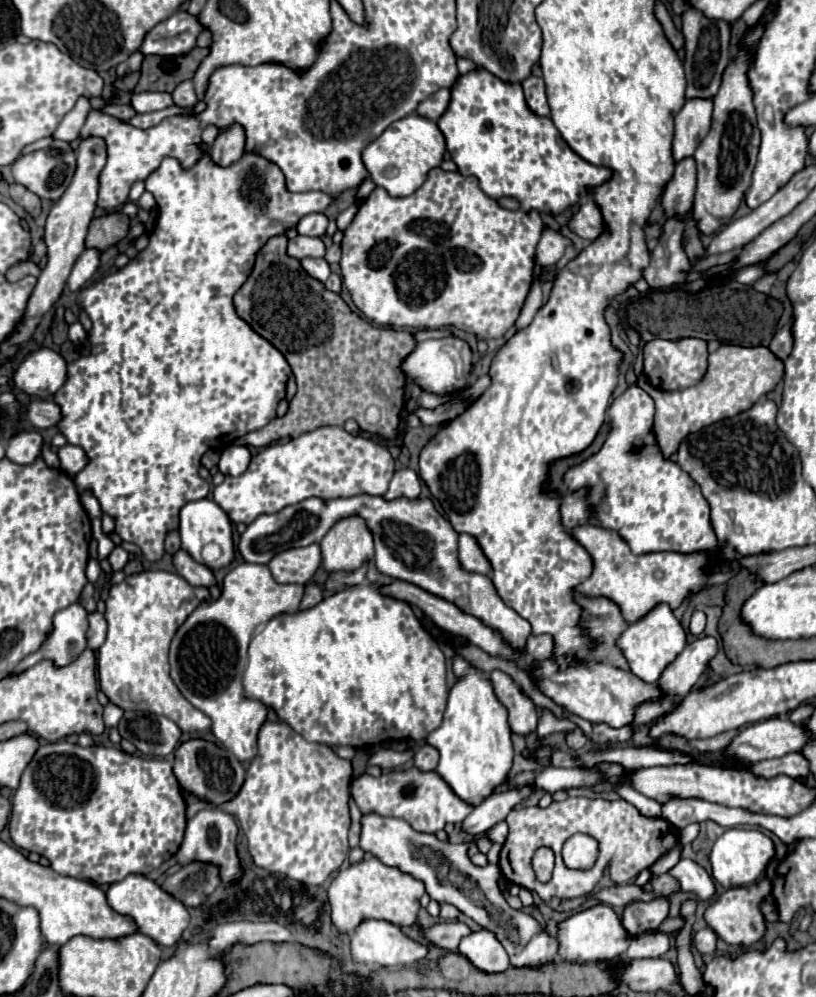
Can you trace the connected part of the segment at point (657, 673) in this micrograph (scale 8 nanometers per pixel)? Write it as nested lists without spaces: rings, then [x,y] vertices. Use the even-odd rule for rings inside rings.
[[[668,605],[654,607],[646,617],[642,617],[638,623],[632,623],[618,639],[620,649],[624,651],[624,657],[628,659],[630,671],[640,677],[646,683],[658,683],[662,677],[662,671],[680,655],[680,651],[686,647],[686,631],[682,629],[680,621],[674,617],[672,609]]]

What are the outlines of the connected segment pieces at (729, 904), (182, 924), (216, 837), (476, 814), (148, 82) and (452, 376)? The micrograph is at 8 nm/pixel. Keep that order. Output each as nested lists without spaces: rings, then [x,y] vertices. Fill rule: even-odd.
[[[760,879],[748,887],[732,887],[728,891],[724,891],[706,911],[704,911],[704,919],[708,923],[708,927],[726,943],[730,945],[744,945],[750,947],[754,945],[762,935],[764,935],[764,917],[760,913],[760,903],[770,895],[770,879]]]
[[[134,873],[134,875],[124,877],[118,883],[112,883],[106,897],[114,911],[122,915],[130,915],[136,921],[140,933],[152,937],[158,945],[166,945],[166,947],[176,945],[182,931],[188,927],[188,921],[190,921],[186,907],[178,899],[174,899],[170,893],[166,893],[156,881],[144,875]]]
[[[202,809],[198,811],[186,827],[186,835],[184,841],[176,853],[178,863],[186,865],[190,861],[210,861],[216,863],[220,867],[220,877],[222,881],[230,883],[234,879],[240,877],[242,869],[238,867],[238,855],[236,855],[236,835],[238,835],[238,827],[234,823],[234,817],[222,809]]]
[[[524,787],[524,789],[510,789],[510,791],[504,791],[504,793],[498,793],[498,795],[492,795],[488,799],[484,799],[464,819],[462,829],[468,835],[476,835],[476,833],[482,833],[482,831],[490,829],[498,821],[504,821],[506,815],[510,813],[510,809],[516,803],[520,803],[524,797],[528,797],[530,793],[532,793],[532,789],[530,787]]]
[[[194,47],[188,55],[182,57],[158,57],[150,55],[144,57],[142,69],[140,69],[140,81],[134,87],[134,93],[140,91],[166,91],[172,93],[178,83],[190,79],[200,61],[208,55],[208,49]]]
[[[444,337],[444,339],[428,339],[428,341],[420,341],[414,351],[402,361],[402,373],[406,375],[408,381],[416,383],[422,391],[426,393],[434,393],[434,395],[448,395],[454,393],[458,389],[462,389],[467,385],[467,378],[472,368],[472,350],[470,345],[458,337]],[[444,343],[452,343],[452,345],[444,345]]]

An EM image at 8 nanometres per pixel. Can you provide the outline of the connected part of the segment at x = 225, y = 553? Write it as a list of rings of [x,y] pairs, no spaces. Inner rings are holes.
[[[210,499],[190,501],[180,509],[180,537],[182,549],[188,551],[198,563],[204,563],[200,555],[204,545],[220,545],[222,555],[214,563],[210,563],[210,569],[226,567],[234,557],[230,519]]]

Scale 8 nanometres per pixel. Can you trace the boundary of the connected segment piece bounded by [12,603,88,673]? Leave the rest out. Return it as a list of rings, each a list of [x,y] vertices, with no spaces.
[[[74,603],[66,609],[60,609],[52,619],[52,631],[48,633],[48,637],[44,639],[40,649],[30,653],[28,657],[24,657],[12,673],[22,673],[28,667],[40,663],[44,659],[52,661],[56,667],[66,667],[74,659],[78,659],[78,655],[82,655],[82,651],[88,649],[86,615],[88,613],[78,603]]]

